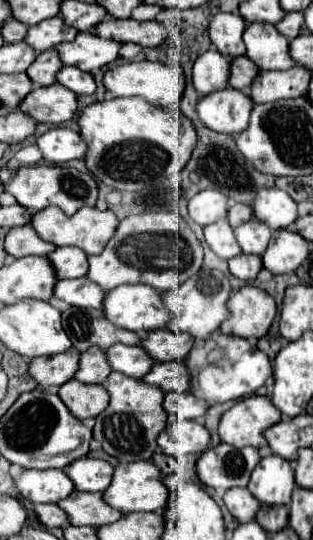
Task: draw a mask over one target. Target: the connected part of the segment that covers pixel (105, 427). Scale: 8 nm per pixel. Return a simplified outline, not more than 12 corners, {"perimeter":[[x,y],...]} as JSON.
{"perimeter":[[121,372],[93,438],[119,462],[151,460],[163,392]]}

